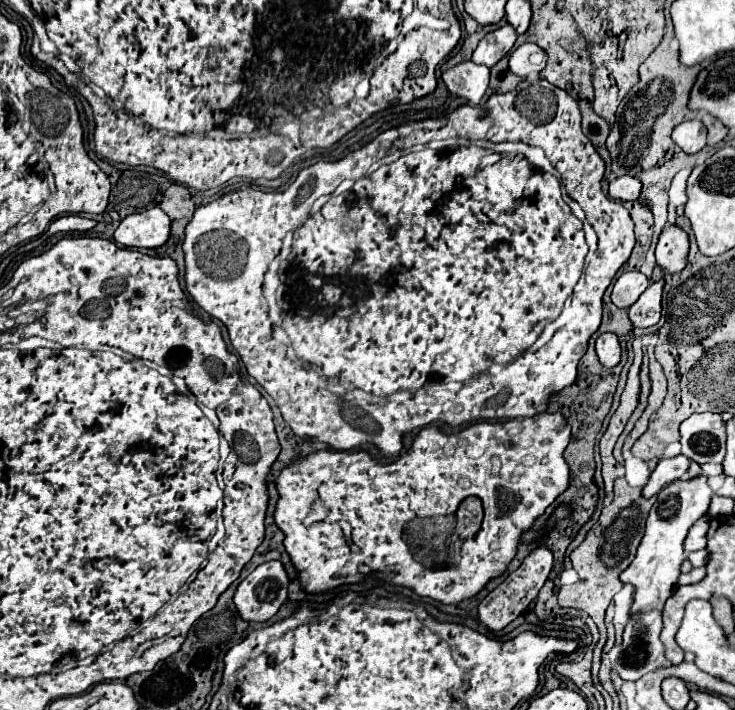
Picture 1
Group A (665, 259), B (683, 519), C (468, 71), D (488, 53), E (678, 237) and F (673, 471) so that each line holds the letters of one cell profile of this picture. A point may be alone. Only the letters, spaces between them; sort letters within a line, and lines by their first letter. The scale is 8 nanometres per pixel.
A E
B
C
D
F

